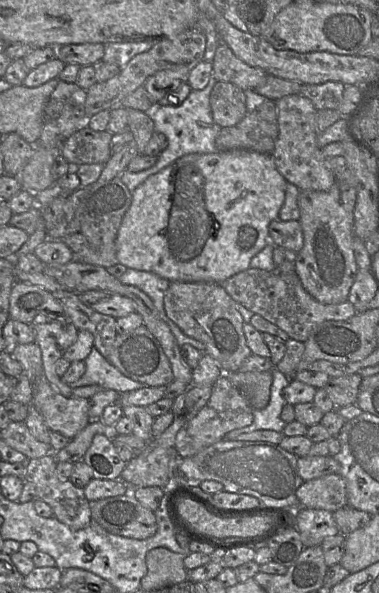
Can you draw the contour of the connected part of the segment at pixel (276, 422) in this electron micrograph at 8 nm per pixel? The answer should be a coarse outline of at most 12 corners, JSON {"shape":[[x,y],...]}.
{"shape":[[276,368],[268,405],[253,409],[249,426],[228,432],[224,438],[256,430],[282,432],[280,418],[286,403],[282,390],[291,380]]}

